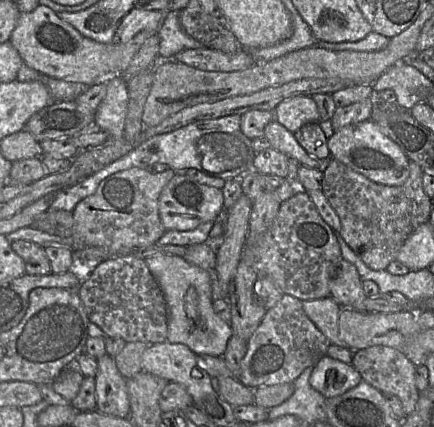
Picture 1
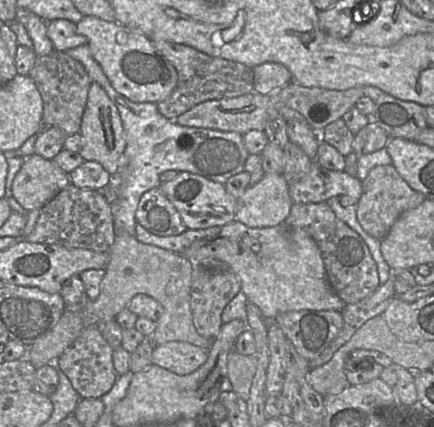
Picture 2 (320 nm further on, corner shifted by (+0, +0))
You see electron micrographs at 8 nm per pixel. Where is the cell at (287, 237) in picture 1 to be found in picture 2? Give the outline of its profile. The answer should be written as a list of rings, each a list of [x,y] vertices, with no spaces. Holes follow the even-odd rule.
[[[327,202],[293,203],[284,224],[304,229],[317,243],[331,288],[346,303],[354,304],[380,285],[378,267],[362,237],[340,220]]]

